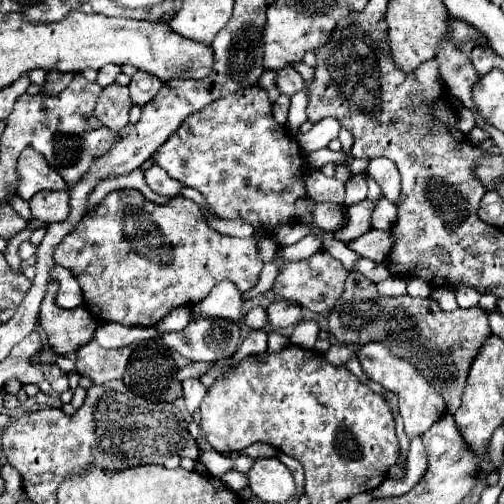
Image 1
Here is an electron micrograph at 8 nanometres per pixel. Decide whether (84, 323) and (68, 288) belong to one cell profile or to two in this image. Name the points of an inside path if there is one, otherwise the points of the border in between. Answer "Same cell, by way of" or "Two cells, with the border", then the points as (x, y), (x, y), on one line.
Two cells, with the border (52, 280), (59, 282), (58, 293), (56, 294), (56, 302), (59, 307), (75, 309), (75, 307), (83, 305)

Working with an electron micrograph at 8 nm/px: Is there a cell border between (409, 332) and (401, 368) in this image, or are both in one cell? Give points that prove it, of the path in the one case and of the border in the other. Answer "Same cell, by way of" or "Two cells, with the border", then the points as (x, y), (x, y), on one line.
Two cells, with the border (359, 348), (372, 342), (381, 342), (387, 345), (391, 353), (394, 353), (397, 357), (414, 360), (445, 402)

